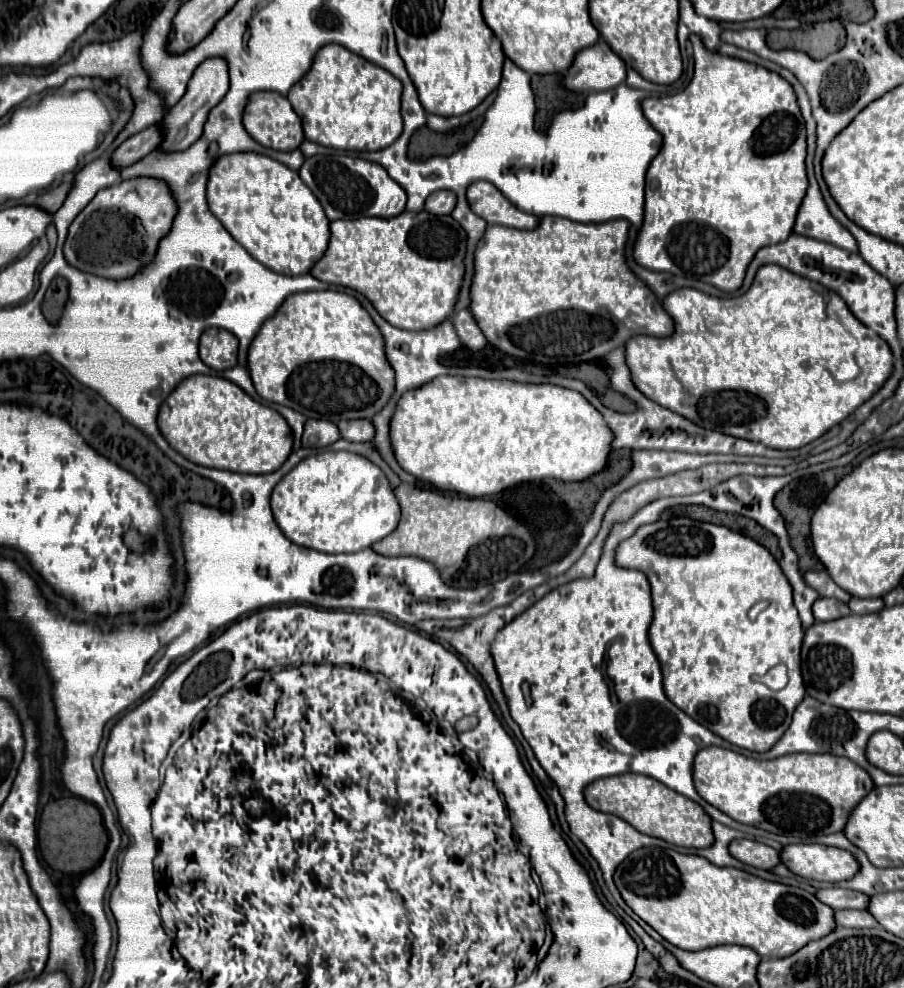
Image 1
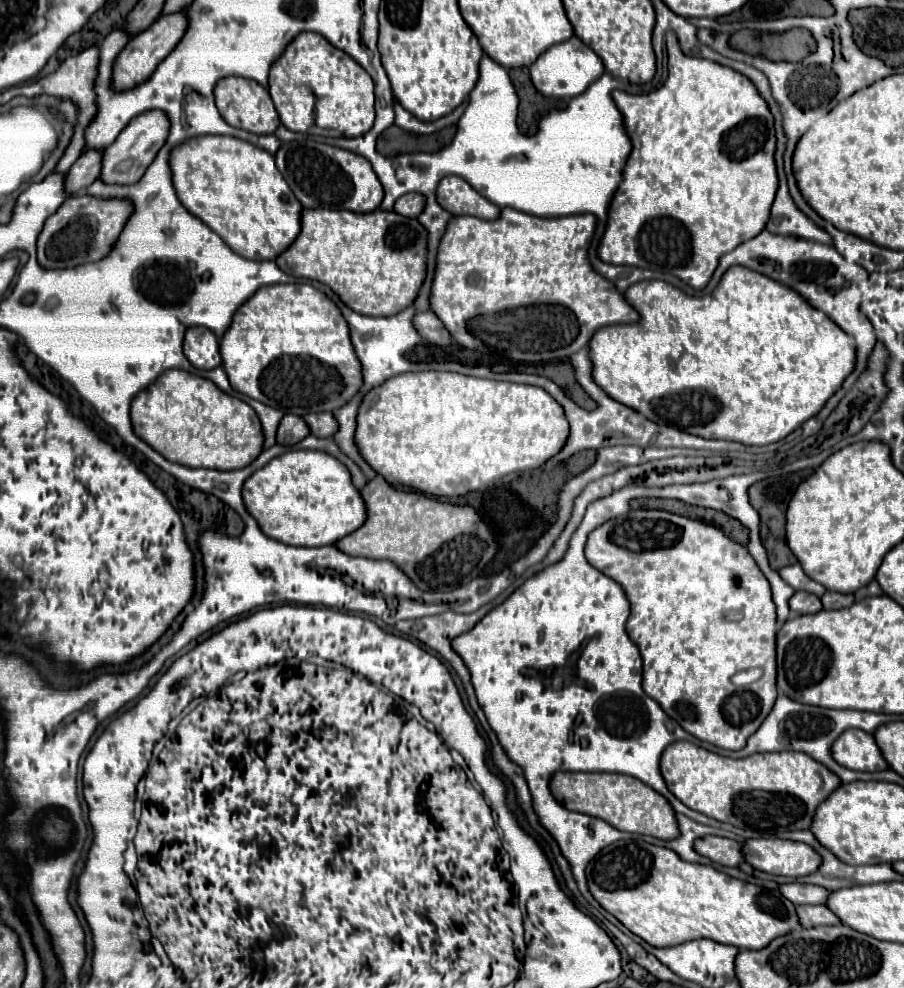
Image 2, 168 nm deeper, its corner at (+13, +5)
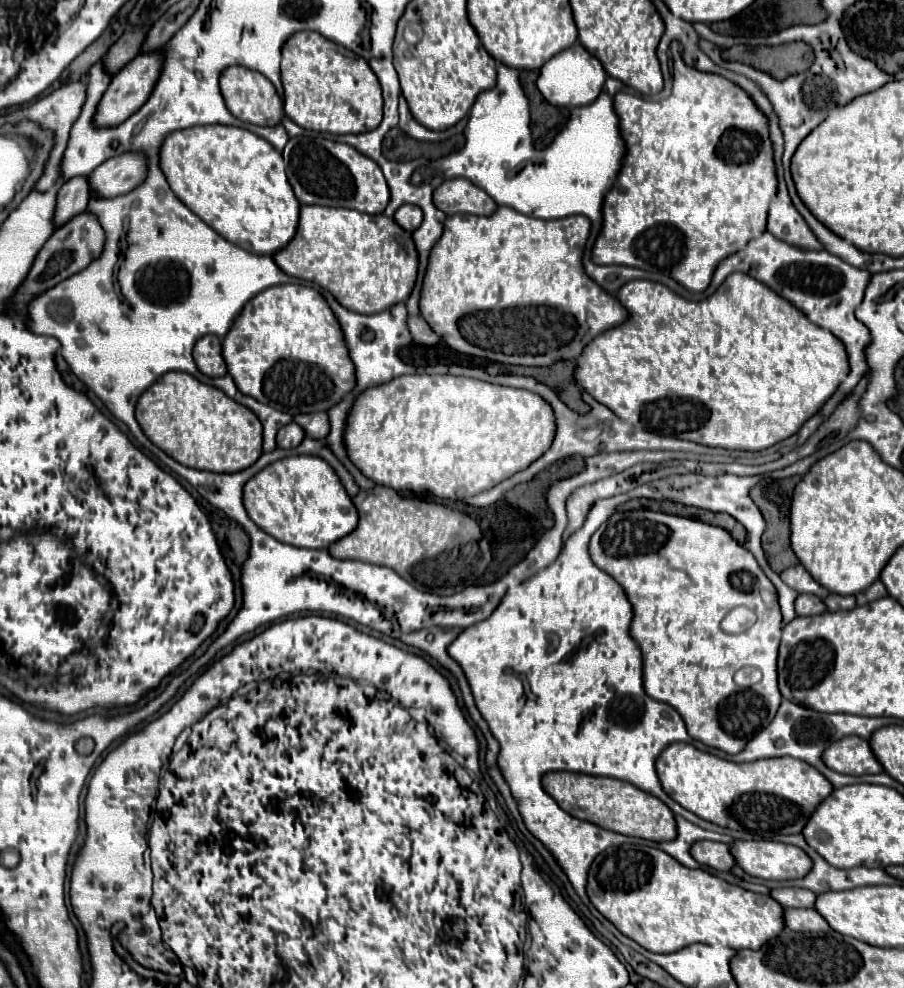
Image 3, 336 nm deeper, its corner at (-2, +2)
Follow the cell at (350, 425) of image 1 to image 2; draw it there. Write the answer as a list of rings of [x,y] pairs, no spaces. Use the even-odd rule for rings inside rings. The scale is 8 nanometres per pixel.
[[[308,413],[308,417],[302,417],[308,423],[308,429],[314,437],[332,437],[336,433],[338,423],[332,413]]]

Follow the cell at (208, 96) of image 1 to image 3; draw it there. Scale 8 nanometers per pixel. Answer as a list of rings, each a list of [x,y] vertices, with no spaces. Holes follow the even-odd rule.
[[[123,152],[95,168],[89,182],[97,196],[115,198],[141,186],[147,178],[147,170],[149,160],[143,152]]]

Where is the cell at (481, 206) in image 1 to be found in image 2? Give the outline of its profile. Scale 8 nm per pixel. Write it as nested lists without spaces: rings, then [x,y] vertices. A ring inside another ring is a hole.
[[[448,175],[438,183],[436,201],[452,215],[474,215],[480,219],[494,219],[500,213],[494,203],[484,199],[458,175]]]

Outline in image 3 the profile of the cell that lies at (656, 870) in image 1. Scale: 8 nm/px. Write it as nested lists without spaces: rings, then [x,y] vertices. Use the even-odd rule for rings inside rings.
[[[623,844],[601,852],[591,864],[587,894],[595,904],[595,908],[605,918],[609,918],[623,934],[633,938],[649,952],[669,954],[685,946],[691,946],[695,942],[723,944],[733,950],[743,950],[743,948],[757,950],[785,930],[785,916],[783,916],[785,910],[771,896],[755,894],[739,886],[733,886],[701,868],[691,870],[679,864],[667,852],[645,844]]]

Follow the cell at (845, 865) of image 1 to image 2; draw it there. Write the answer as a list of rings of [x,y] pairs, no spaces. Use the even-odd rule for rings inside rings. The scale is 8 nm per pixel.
[[[776,837],[748,839],[742,843],[742,853],[754,869],[784,877],[804,877],[820,865],[820,855],[810,845]]]

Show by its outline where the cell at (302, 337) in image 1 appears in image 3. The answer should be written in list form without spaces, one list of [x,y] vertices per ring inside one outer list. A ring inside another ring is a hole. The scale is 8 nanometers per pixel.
[[[281,284],[263,290],[247,302],[223,340],[223,358],[237,388],[255,400],[279,408],[291,416],[305,412],[327,412],[337,406],[345,394],[355,388],[355,364],[349,356],[341,324],[329,308],[327,300],[311,286]]]

